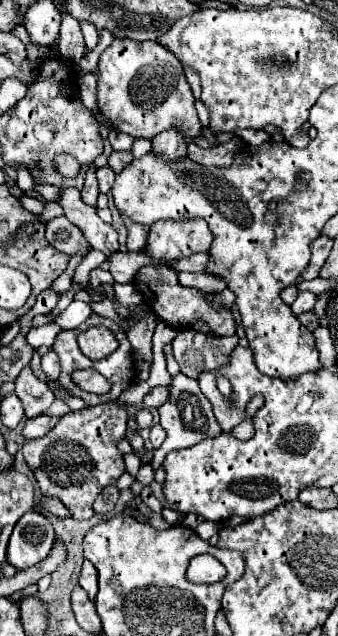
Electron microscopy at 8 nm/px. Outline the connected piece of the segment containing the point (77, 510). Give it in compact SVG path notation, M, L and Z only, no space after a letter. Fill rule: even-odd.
M106 402L78 412L60 416L58 424L42 438L26 440L22 446L24 460L38 480L42 496L58 498L74 520L88 520L94 516L94 500L102 488L116 484L124 472L124 460L118 452L118 442L126 434L128 408L126 404Z

